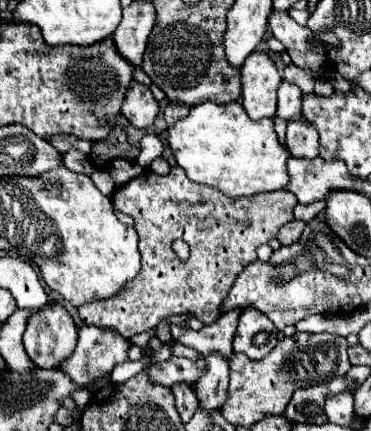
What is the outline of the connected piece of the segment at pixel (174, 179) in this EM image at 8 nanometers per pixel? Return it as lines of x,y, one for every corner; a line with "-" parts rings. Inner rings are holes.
179,165
171,167
167,175
145,169
139,177
117,187
111,199
117,211
135,219
143,267
123,291
117,291
111,299
85,303
79,307
79,315
85,325
115,329
123,337
153,329
173,313
191,313
205,325
217,321
219,305
237,275
257,259
259,245
275,239
279,227
295,219
293,209
297,205
295,195
287,189
231,199
189,181
-
175,239
183,239
191,249
185,263
173,255
171,245

